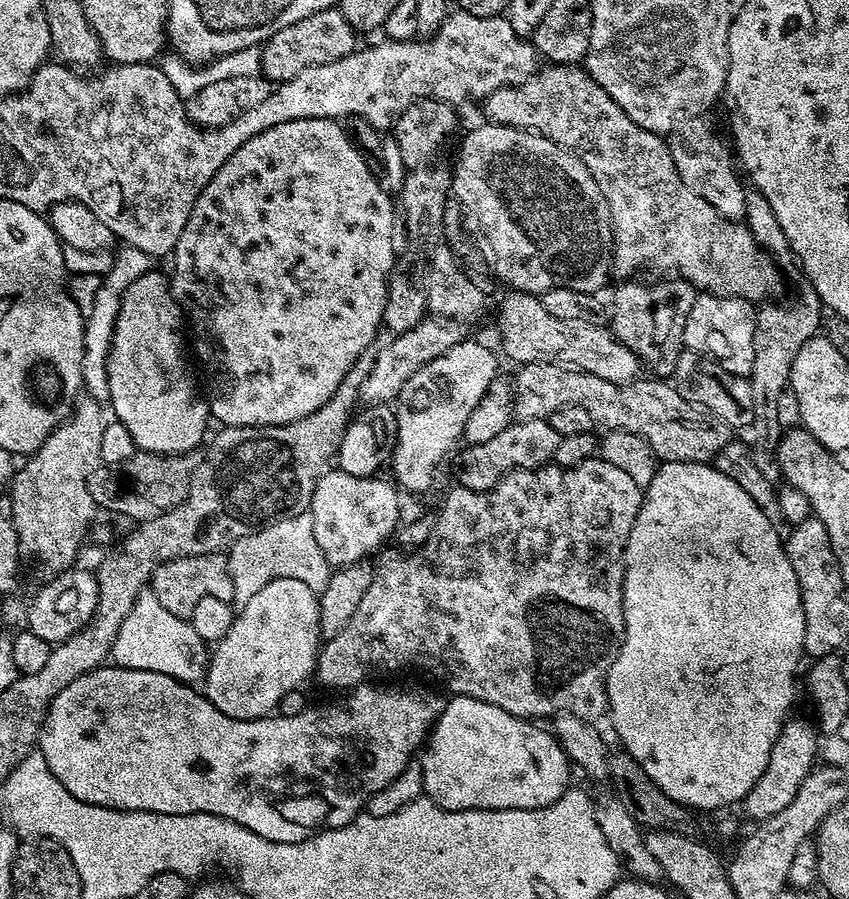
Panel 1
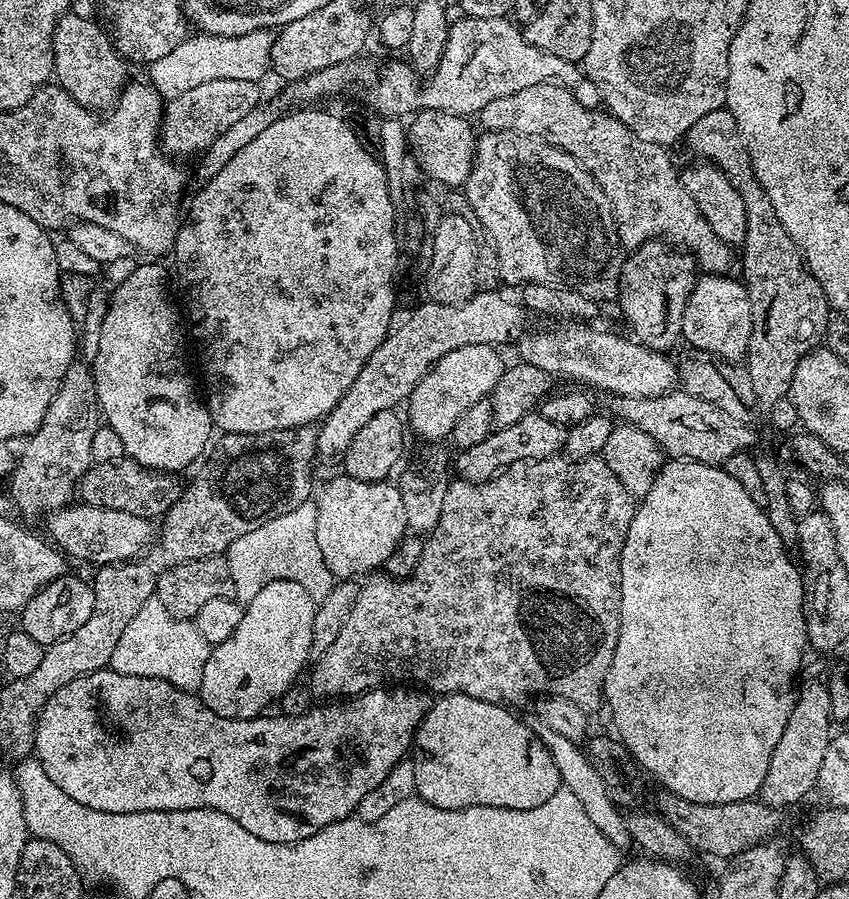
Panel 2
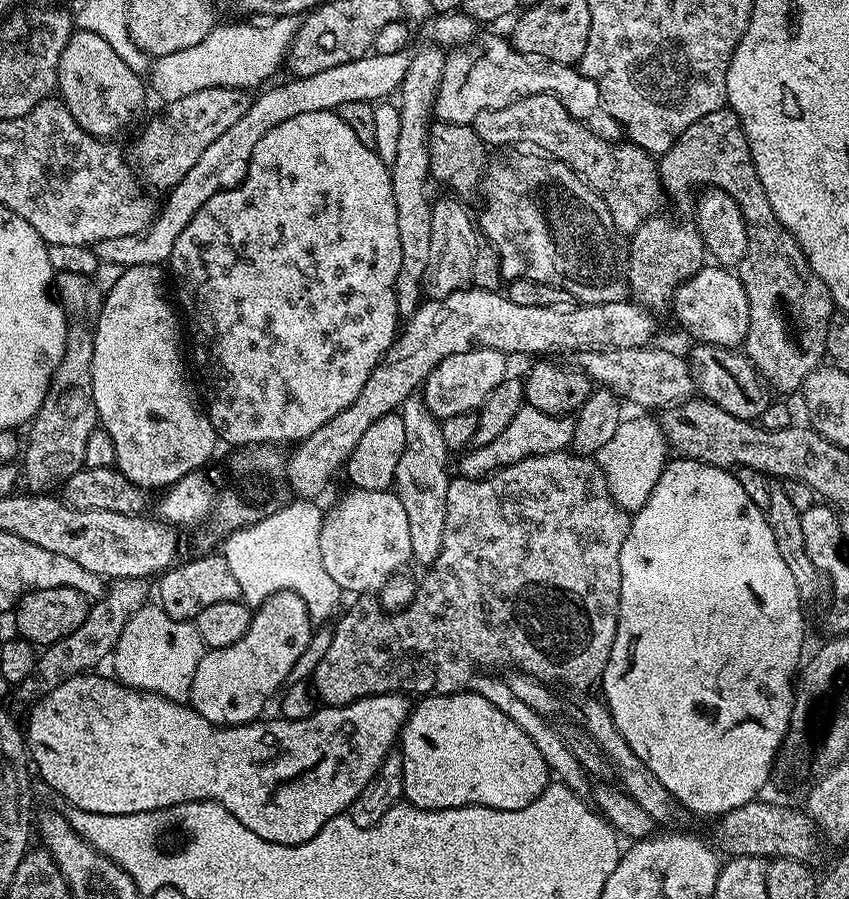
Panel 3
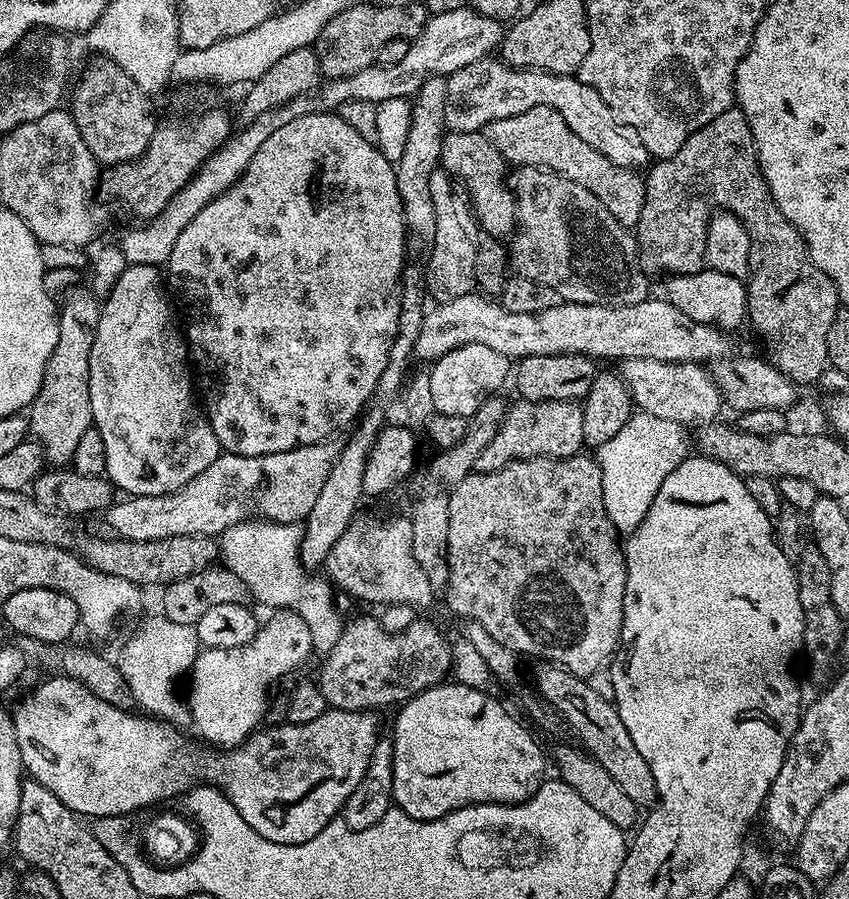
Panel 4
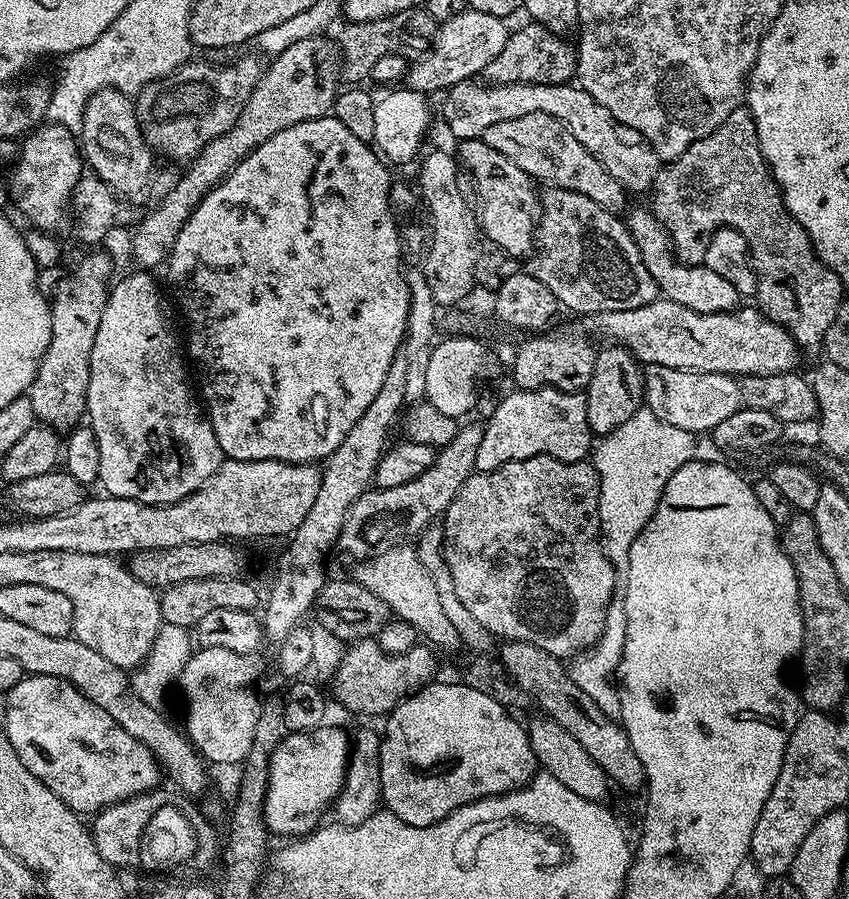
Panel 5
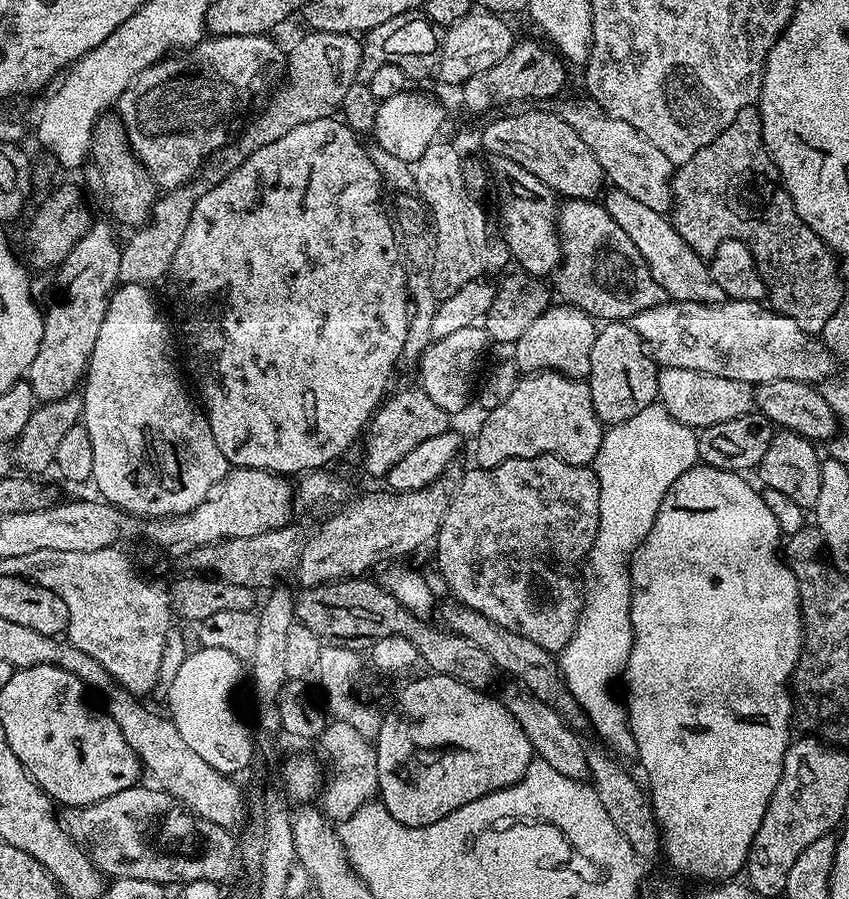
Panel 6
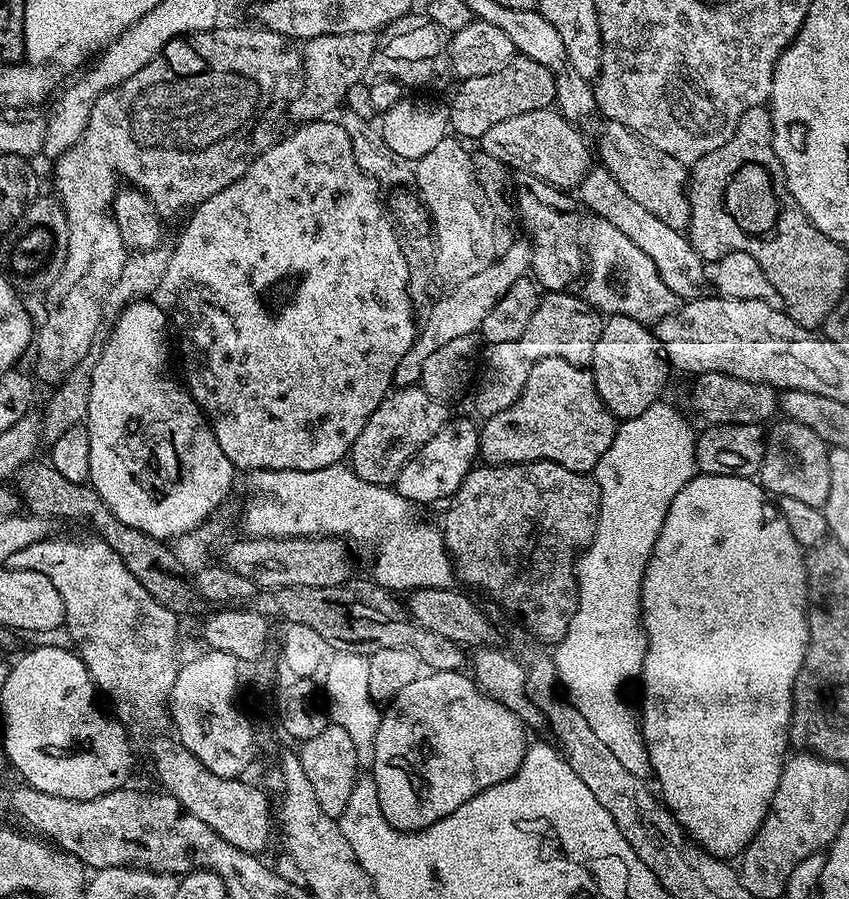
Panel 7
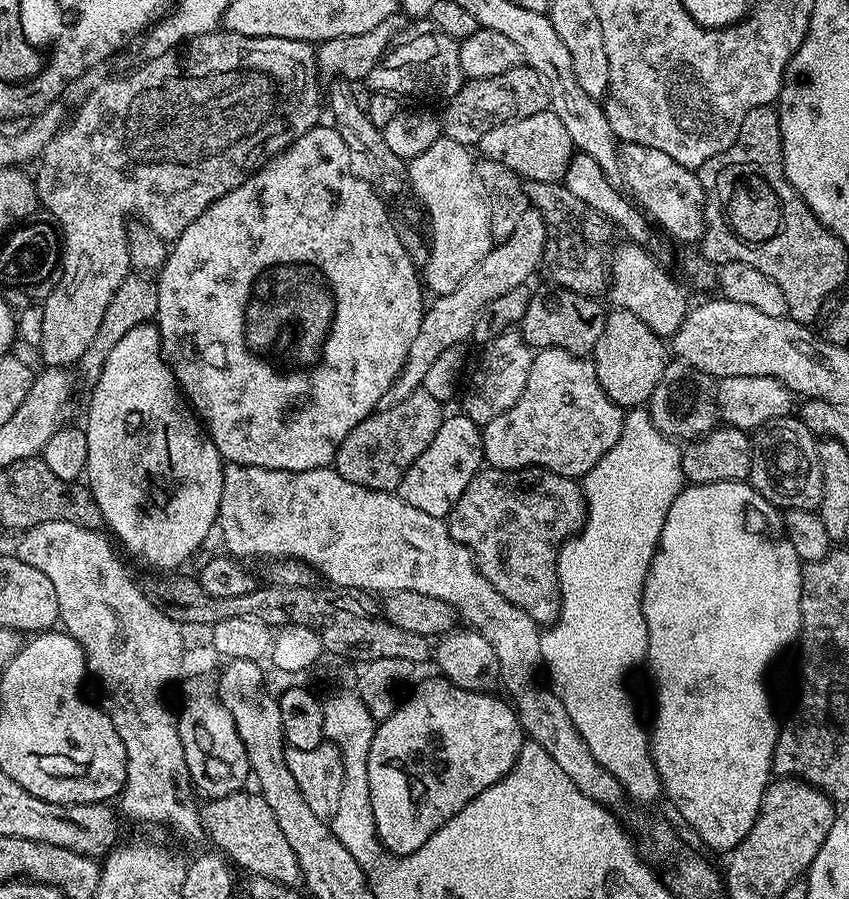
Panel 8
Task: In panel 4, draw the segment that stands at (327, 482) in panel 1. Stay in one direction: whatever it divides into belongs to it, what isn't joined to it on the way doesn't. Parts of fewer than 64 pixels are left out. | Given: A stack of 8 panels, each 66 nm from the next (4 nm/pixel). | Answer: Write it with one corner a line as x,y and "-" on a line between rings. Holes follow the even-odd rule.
356,518
342,534
328,554
326,561
327,579
337,589
340,588
348,596
356,600
365,600
368,604
383,606
389,604
408,604
413,610
428,608
432,604
434,590
418,562
414,562
414,554
410,546
411,519
388,520
385,524
371,524
368,520

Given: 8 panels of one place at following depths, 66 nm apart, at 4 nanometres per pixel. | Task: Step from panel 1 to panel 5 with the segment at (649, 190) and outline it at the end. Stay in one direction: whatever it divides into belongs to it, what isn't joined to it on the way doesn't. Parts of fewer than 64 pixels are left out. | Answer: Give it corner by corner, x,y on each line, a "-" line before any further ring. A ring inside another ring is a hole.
541,112
525,114
522,118
510,118
510,122
498,122
498,126
490,126
482,138
494,146
498,154
506,154
514,166
526,170
526,174
541,185
586,194
586,198
598,202
598,206
608,212
620,214
625,211
626,190
558,118

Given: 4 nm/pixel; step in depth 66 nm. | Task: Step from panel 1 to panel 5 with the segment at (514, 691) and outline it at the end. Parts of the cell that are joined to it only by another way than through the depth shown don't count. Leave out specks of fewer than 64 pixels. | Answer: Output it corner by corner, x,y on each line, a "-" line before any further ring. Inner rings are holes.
535,456
525,460
506,462
493,472
473,472
466,482
462,482
462,490
454,494
454,502
442,517
444,530
444,557
450,566
450,574
454,578
454,590
458,590
458,598
466,605
466,610
486,626
493,636
501,641
521,640
530,642
530,646
542,646
546,654
554,654
561,658
575,658
582,652
587,652
604,629
604,619
608,608
614,603
612,591
616,588
616,580
612,577
610,557
604,551
602,537
600,535
600,479
596,473
596,465
588,460
578,462
562,462
553,456
-
376,638
349,643
336,675
330,681
331,699
335,703
337,700
346,711
357,712
360,716
387,717
400,701
433,683
435,654
428,646
417,646
408,652
384,652

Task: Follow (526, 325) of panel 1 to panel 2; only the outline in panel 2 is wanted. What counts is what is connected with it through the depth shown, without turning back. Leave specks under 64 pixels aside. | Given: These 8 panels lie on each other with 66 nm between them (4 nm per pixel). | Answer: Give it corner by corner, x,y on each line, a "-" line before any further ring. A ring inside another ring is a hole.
576,326
574,328
564,328
562,330
550,330
548,332
536,332
530,334
530,332
525,333
517,343
518,352
520,354
519,359
526,364
534,365
538,369
547,373
549,376
564,376
566,378
574,378
576,382
582,383
587,387
594,386
604,392
608,392
607,395
610,396
626,396
626,397
658,397
663,396
668,391
671,391
679,381
679,376
677,374
676,365
677,363
674,360
670,360
670,356
665,353
650,351
647,347
641,344
639,341
632,339
631,337
625,336
626,338
614,334
612,332
606,332
604,330
594,330
586,326

